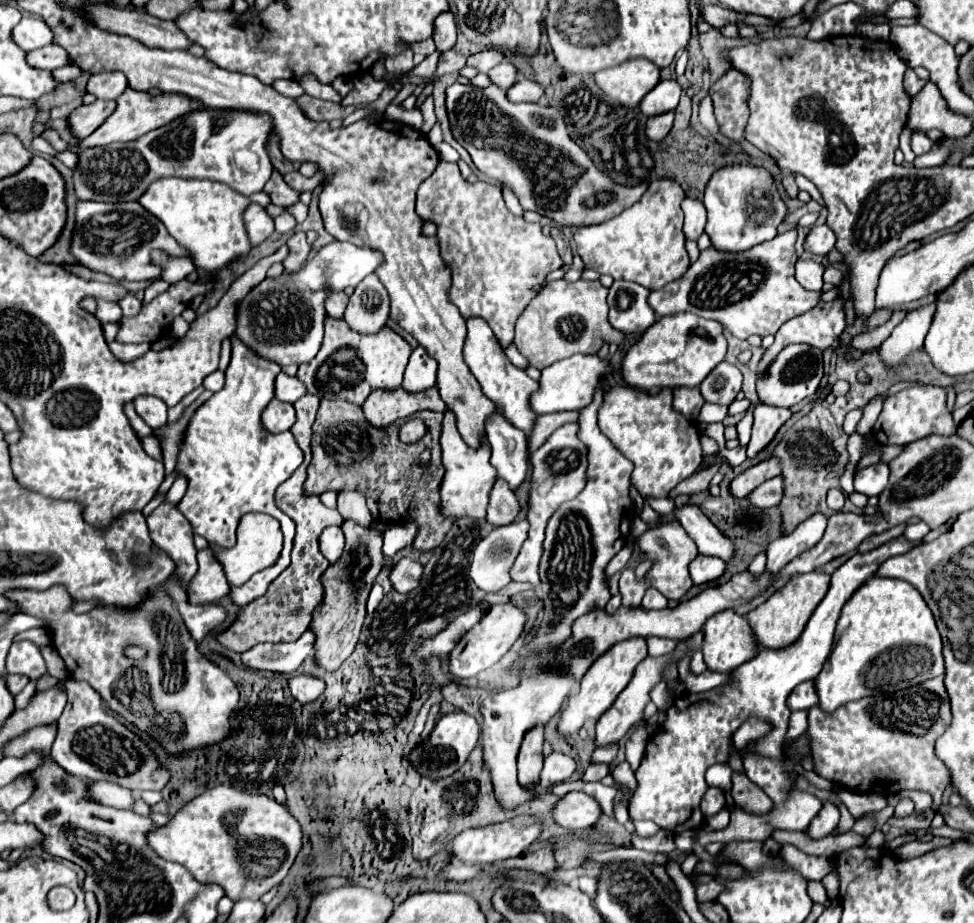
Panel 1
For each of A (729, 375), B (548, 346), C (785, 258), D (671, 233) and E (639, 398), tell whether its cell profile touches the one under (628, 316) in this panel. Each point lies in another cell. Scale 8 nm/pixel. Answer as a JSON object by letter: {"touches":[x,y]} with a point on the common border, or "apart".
{"A":"apart","B":{"touches":[607,317]},"C":{"touches":[650,306]},"D":{"touches":[634,282]},"E":"apart"}

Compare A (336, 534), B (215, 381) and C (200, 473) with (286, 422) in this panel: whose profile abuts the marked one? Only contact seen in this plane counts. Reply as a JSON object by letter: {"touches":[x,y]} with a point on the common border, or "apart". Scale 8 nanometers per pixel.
{"A":"apart","B":"apart","C":{"touches":[263,423]}}

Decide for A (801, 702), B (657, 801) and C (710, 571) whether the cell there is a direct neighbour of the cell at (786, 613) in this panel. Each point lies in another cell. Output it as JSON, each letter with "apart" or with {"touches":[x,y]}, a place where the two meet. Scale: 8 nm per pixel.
{"A":"apart","B":{"touches":[805,623]},"C":"apart"}

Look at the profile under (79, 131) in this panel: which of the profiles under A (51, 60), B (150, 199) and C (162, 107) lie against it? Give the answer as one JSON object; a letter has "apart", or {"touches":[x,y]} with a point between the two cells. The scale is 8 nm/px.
{"A":"apart","B":"apart","C":{"touches":[101,123]}}

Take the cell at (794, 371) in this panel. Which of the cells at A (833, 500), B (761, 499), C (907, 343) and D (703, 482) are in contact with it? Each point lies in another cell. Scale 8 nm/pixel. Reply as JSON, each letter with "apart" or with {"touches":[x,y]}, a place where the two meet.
{"A":"apart","B":"apart","C":"apart","D":"apart"}

